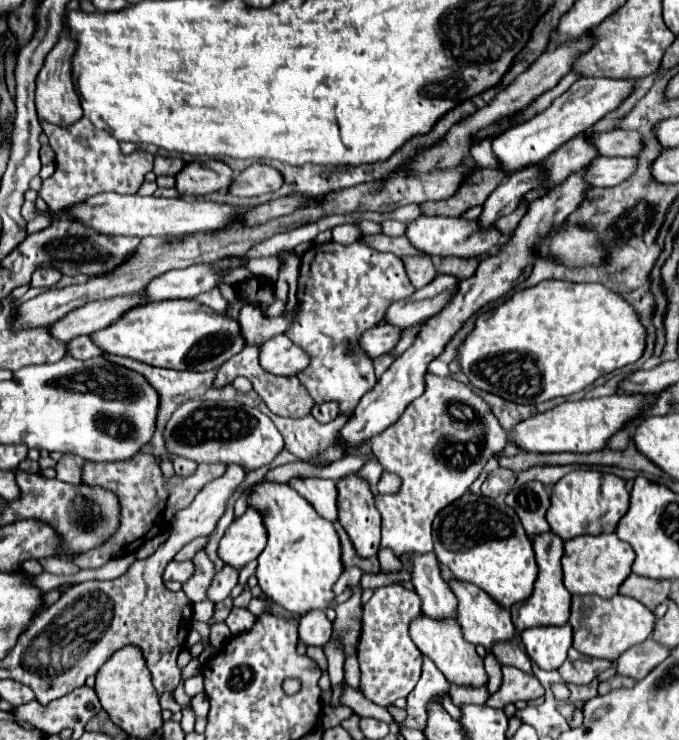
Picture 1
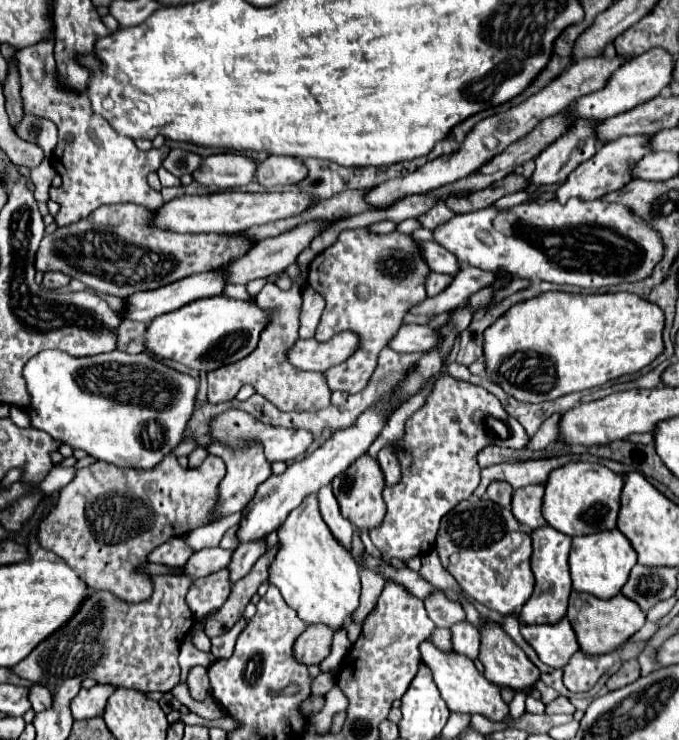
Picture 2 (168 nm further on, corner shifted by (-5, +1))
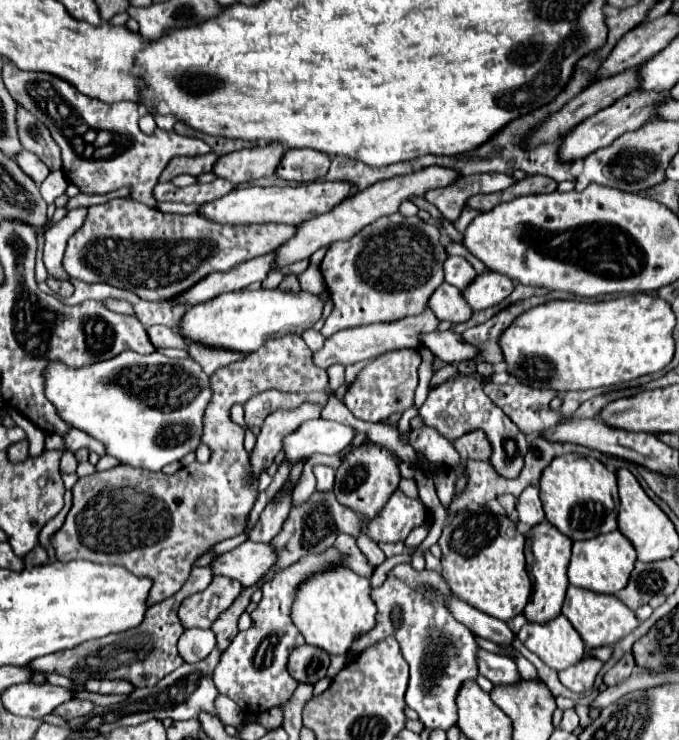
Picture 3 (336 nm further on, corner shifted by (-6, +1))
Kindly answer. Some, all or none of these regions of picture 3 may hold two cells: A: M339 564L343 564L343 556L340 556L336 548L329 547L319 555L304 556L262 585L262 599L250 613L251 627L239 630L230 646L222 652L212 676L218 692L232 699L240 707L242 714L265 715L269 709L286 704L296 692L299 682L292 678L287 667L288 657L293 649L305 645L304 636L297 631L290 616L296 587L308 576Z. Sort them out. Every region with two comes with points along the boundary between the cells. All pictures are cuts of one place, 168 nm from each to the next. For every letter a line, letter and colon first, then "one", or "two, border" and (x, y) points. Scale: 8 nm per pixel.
A: one

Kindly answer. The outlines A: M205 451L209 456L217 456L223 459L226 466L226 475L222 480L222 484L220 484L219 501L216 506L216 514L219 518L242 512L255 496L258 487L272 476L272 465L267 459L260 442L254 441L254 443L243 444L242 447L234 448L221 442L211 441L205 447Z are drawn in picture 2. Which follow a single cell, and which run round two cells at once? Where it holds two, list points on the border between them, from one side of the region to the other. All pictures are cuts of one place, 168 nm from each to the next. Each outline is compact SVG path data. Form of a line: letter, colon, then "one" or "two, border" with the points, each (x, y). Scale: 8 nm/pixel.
A: one

